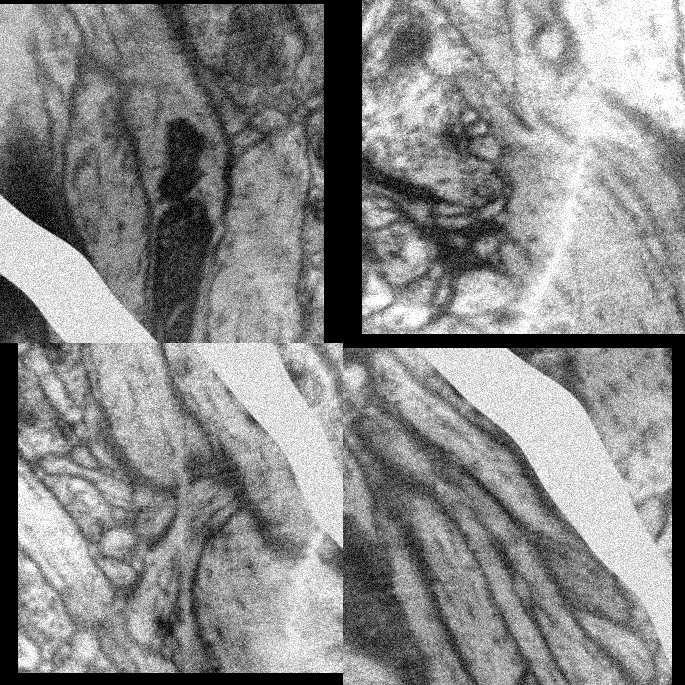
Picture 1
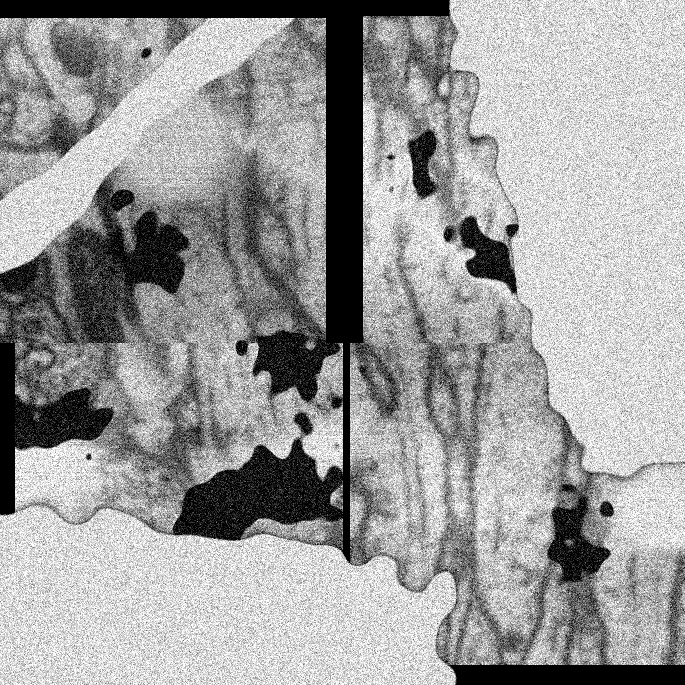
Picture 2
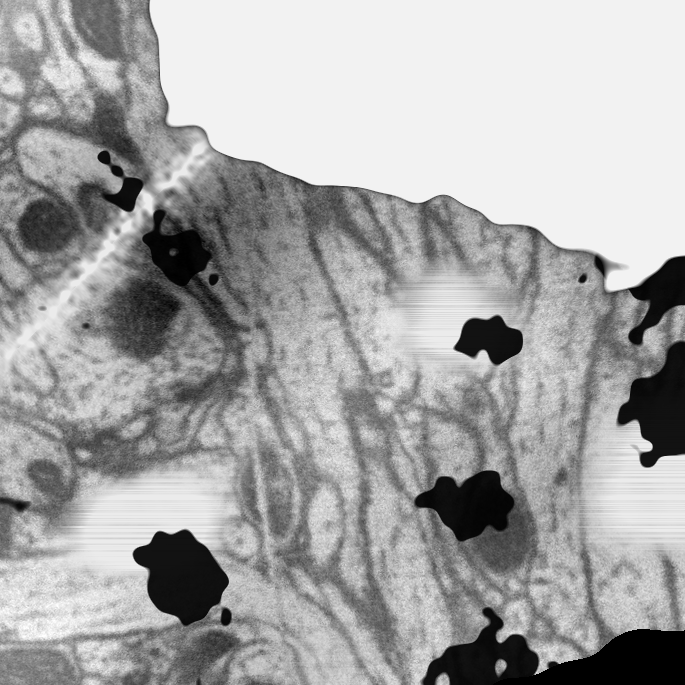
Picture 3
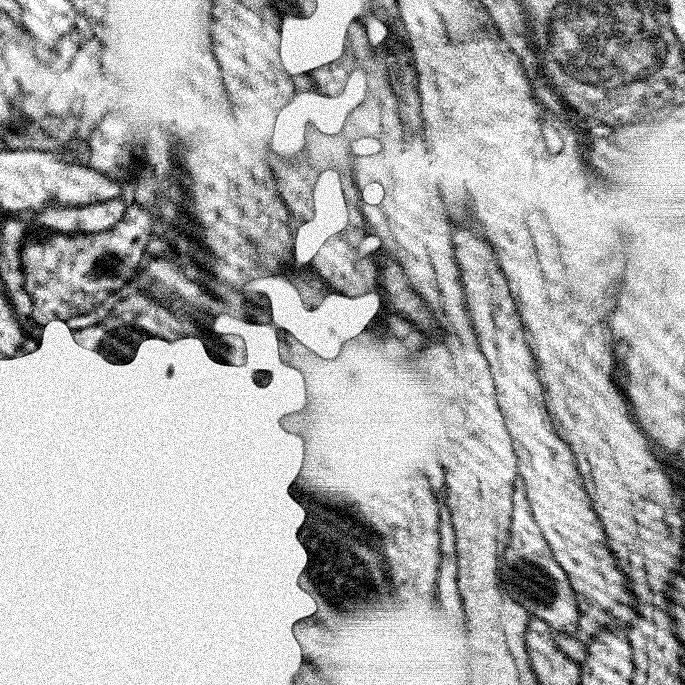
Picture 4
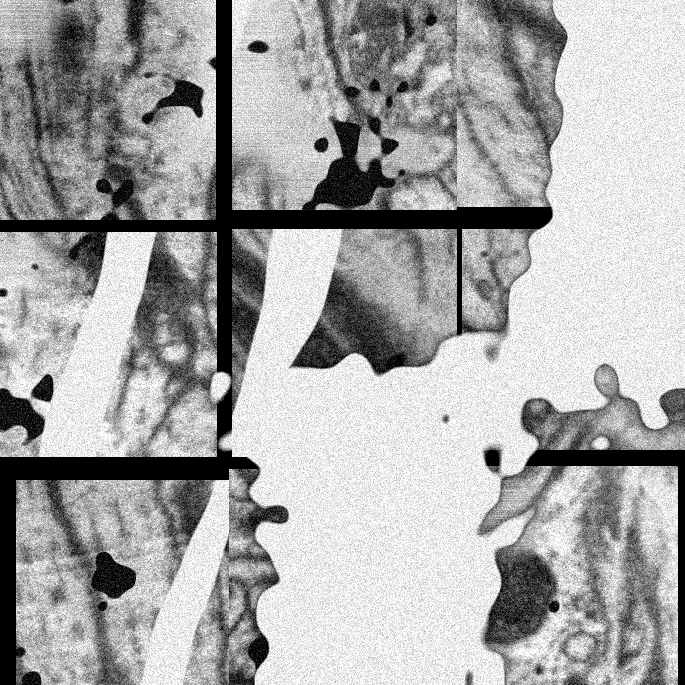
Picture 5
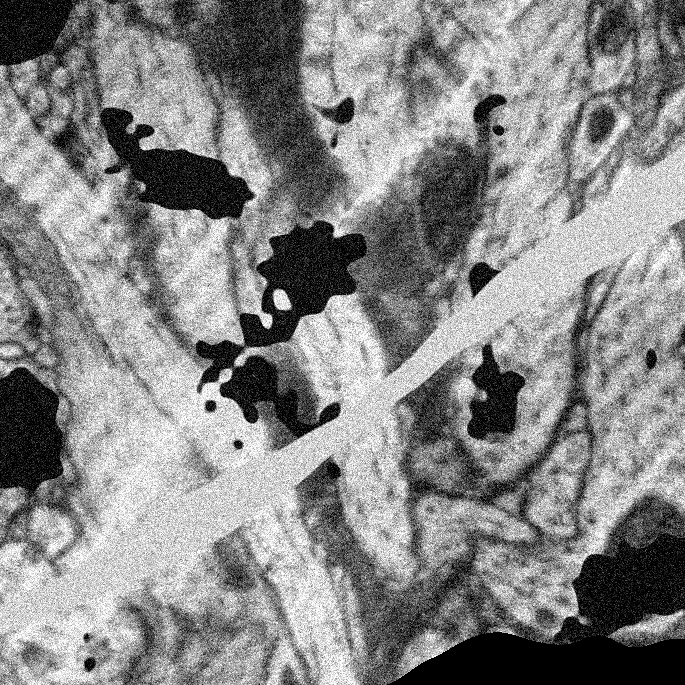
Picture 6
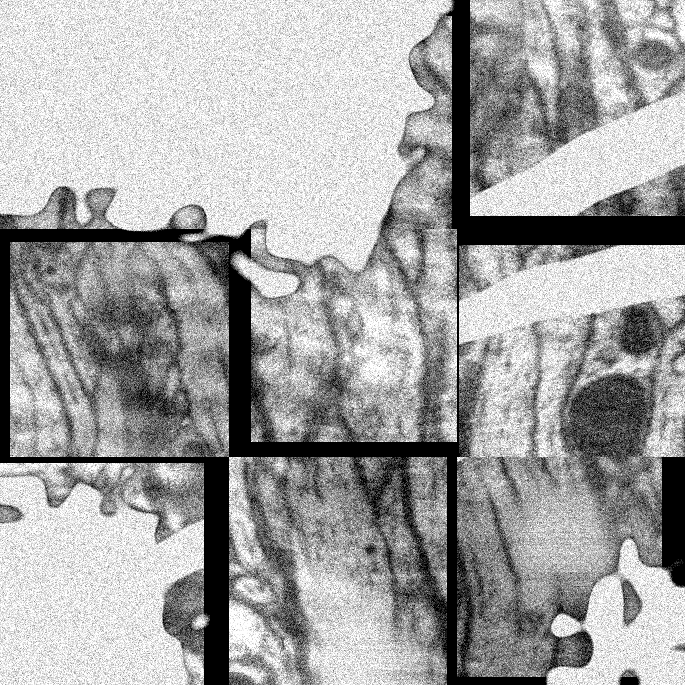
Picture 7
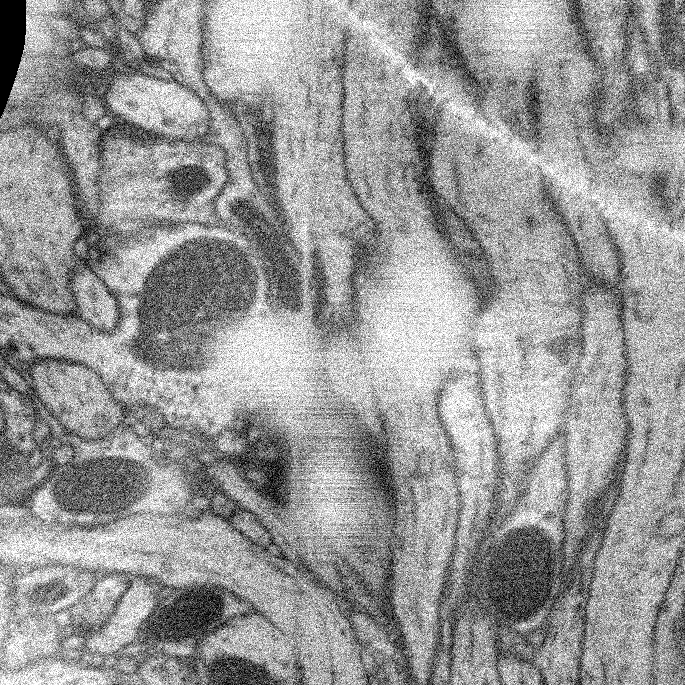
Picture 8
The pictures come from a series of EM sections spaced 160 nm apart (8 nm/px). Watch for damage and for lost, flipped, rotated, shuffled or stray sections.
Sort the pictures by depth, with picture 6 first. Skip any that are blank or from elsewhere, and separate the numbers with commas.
6, 1, 5, 4, 8, 7, 3, 2

